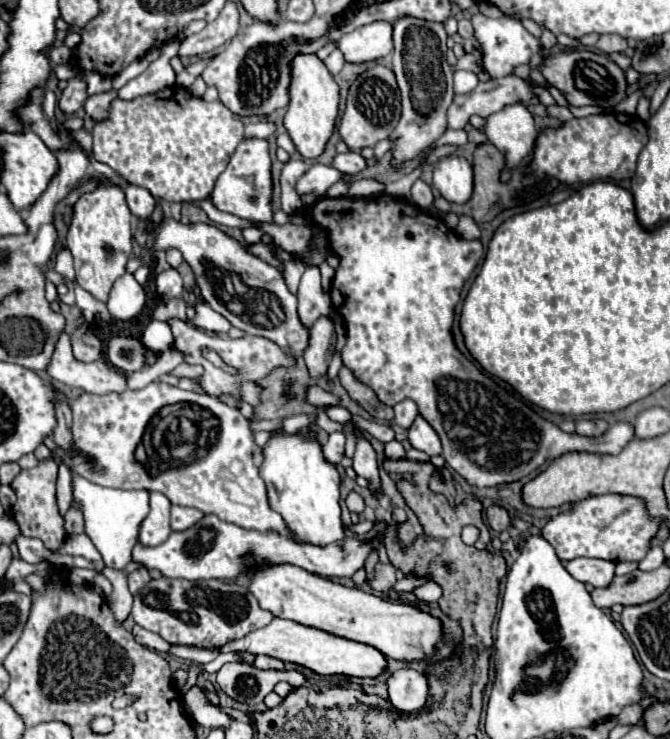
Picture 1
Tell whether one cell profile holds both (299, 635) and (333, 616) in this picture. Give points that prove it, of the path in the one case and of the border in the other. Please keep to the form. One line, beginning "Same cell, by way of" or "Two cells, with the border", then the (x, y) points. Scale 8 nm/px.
Two cells, with the border (275, 617), (293, 620), (304, 626), (318, 628), (318, 630), (324, 630), (324, 632), (340, 636), (340, 638), (369, 644), (380, 650), (387, 657)

